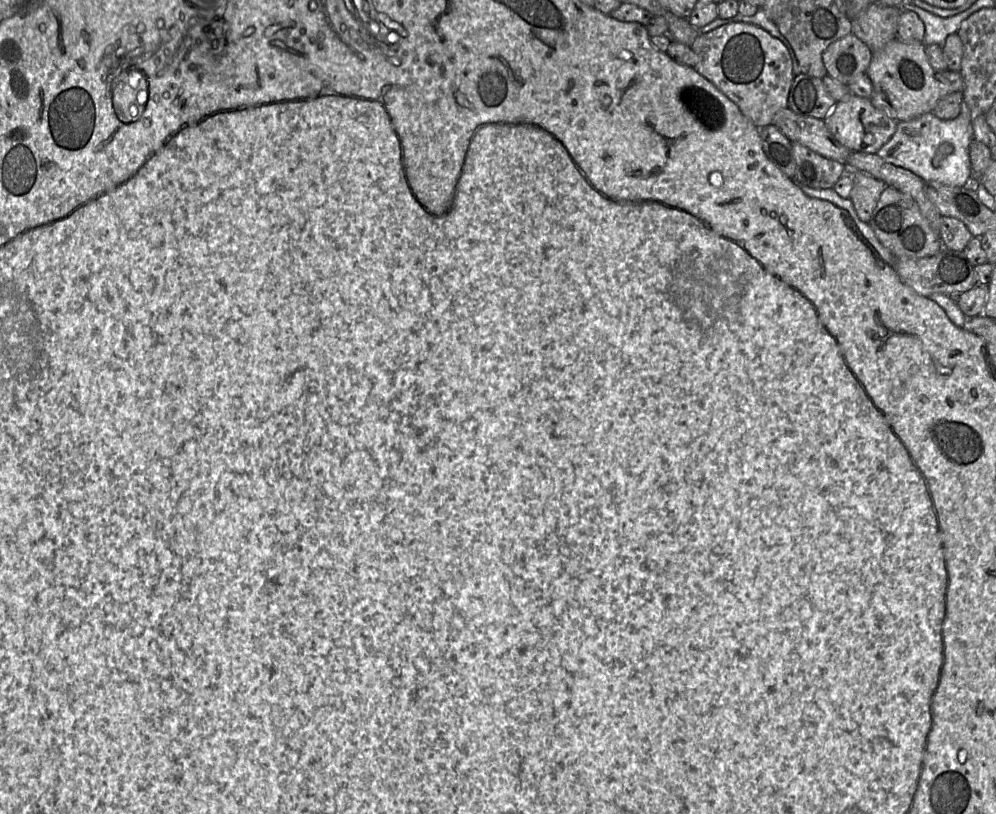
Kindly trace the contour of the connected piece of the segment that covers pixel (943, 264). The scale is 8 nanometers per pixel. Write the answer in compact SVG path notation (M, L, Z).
M942 248L937 254L923 258L895 258L895 264L891 265L899 278L907 286L911 287L915 292L922 296L930 297L932 294L944 294L951 297L957 297L959 294L970 290L978 285L975 275L975 267L968 261L963 250L955 251Z

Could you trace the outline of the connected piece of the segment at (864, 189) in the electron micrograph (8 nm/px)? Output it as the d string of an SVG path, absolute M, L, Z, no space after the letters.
M852 170L851 175L854 185L849 198L859 218L869 222L887 184L866 172Z

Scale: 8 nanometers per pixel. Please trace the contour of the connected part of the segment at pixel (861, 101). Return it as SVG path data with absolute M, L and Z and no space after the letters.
M850 94L836 102L832 111L823 119L834 138L852 152L877 153L896 131L898 121L877 109L870 99Z

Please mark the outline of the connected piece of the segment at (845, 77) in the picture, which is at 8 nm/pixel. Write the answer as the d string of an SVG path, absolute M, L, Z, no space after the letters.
M852 33L830 44L822 54L827 75L848 85L869 67L873 52Z

